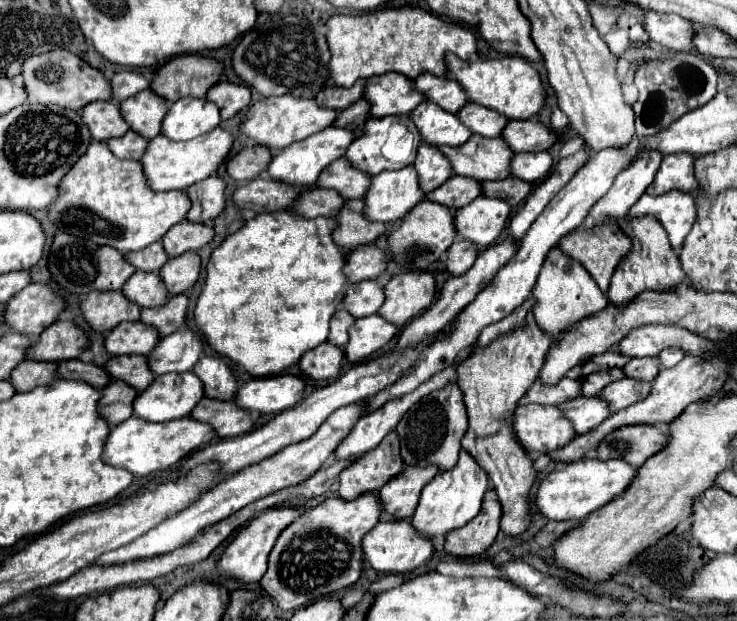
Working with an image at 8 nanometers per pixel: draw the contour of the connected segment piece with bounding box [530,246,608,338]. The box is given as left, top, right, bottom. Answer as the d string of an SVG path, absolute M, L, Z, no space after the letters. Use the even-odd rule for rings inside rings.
M554 246L554 248L546 254L544 266L542 266L542 270L540 270L540 276L538 276L538 280L536 280L534 290L532 290L530 296L536 300L536 304L534 304L534 316L536 316L538 326L540 326L544 332L548 332L552 338L556 338L562 330L570 328L574 322L578 322L578 320L582 320L584 316L590 316L590 314L602 310L602 308L608 304L608 298L602 294L602 290L596 286L596 282L592 282L592 276L588 274L588 270L584 270L584 266L582 266L580 262L576 262L576 260L572 260L568 254L564 254L564 252L560 250L560 246Z

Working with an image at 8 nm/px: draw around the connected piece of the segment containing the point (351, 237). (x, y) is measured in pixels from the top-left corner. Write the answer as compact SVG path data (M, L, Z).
M346 200L336 216L338 226L334 228L332 238L344 254L356 246L374 242L386 230L386 226L380 222L368 222L362 214L362 208L362 200Z

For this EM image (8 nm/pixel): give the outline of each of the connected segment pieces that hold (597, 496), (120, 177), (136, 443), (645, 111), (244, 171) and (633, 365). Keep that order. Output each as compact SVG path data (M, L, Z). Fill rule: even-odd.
M596 458L556 464L556 470L540 482L536 504L540 512L550 520L582 520L594 510L606 506L612 498L624 494L624 490L632 484L638 468L624 462L622 458L600 462Z
M92 142L86 154L70 168L70 172L60 180L58 196L48 208L48 220L66 234L78 238L90 238L92 242L112 246L122 254L132 250L142 250L144 246L158 242L174 224L184 220L184 214L190 210L188 196L184 192L152 192L144 186L144 174L140 162L136 160L118 160L106 146L106 142Z
M128 418L126 422L114 426L108 434L106 446L102 450L102 460L110 466L124 468L132 476L148 476L152 472L170 470L180 464L190 452L206 446L214 438L214 430L192 418L182 418L176 422L140 422L140 418Z
M676 52L664 58L648 60L638 66L634 84L638 88L638 98L634 102L636 134L640 138L648 138L668 128L672 122L676 122L676 118L682 118L688 110L696 110L710 102L716 96L718 72L708 66L708 62L702 62L702 58L690 52Z
M248 144L226 162L226 174L238 182L254 180L256 176L266 172L270 158L272 154L268 152L266 146Z
M640 358L640 360L630 360L624 366L624 374L628 378L638 378L652 382L660 370L660 360L658 358Z

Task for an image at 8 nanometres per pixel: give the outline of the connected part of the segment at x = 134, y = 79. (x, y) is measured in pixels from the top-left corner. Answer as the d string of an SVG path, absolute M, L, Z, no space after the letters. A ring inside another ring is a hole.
M122 70L122 72L112 76L110 84L112 84L112 100L114 102L122 102L122 100L138 94L140 90L148 88L150 86L150 78L140 74L140 72Z

